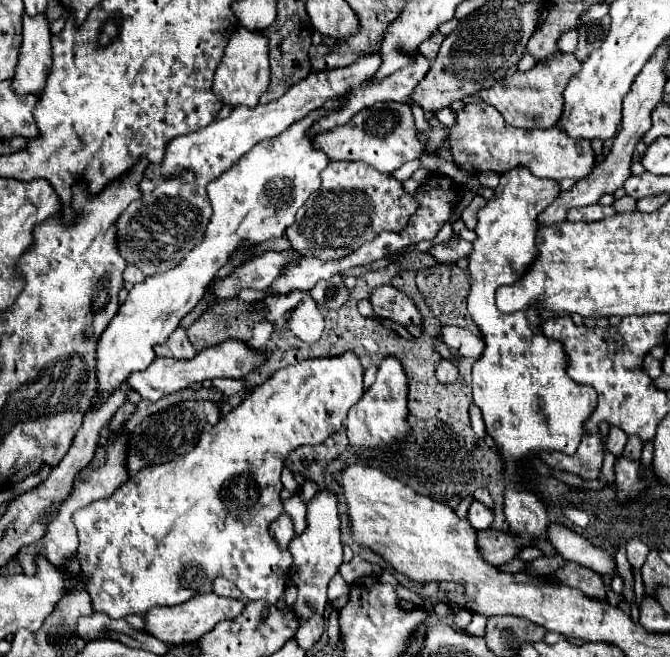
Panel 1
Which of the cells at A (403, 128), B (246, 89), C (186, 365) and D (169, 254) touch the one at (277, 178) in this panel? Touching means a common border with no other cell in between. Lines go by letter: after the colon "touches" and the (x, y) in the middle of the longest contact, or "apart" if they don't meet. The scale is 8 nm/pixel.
A: touches (320, 149)
B: apart
C: touches (142, 369)
D: touches (226, 170)

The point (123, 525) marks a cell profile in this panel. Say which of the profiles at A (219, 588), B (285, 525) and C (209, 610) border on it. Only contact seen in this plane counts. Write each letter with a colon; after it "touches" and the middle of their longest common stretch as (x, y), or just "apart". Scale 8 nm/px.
A: touches (231, 583)
B: touches (272, 537)
C: touches (178, 604)

